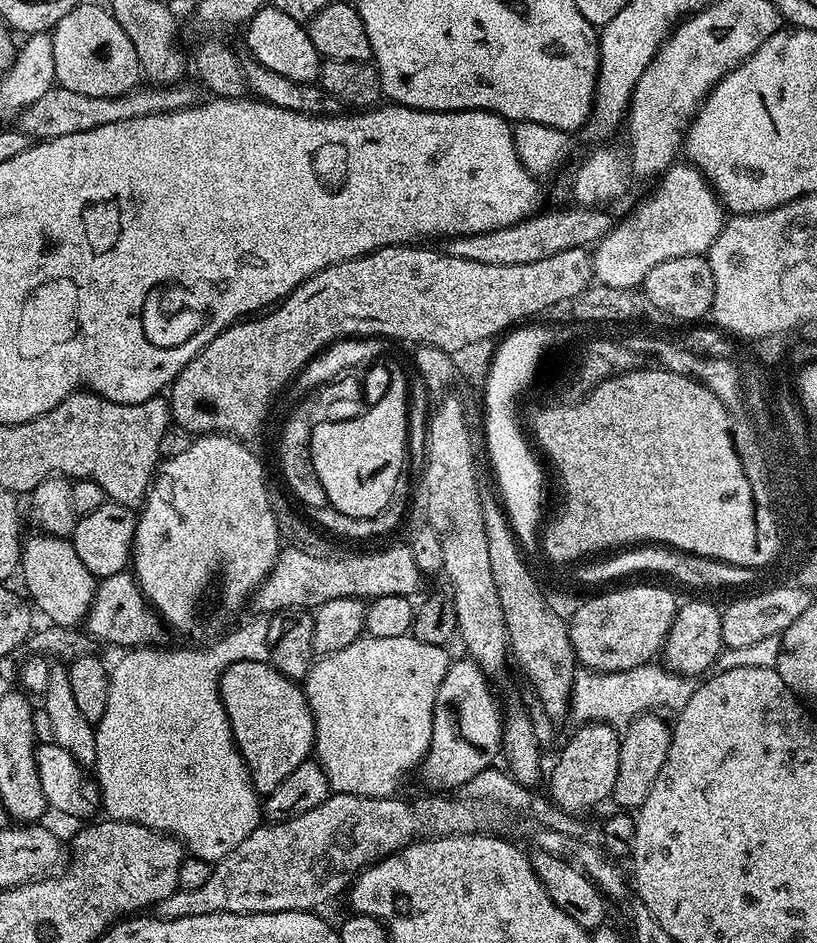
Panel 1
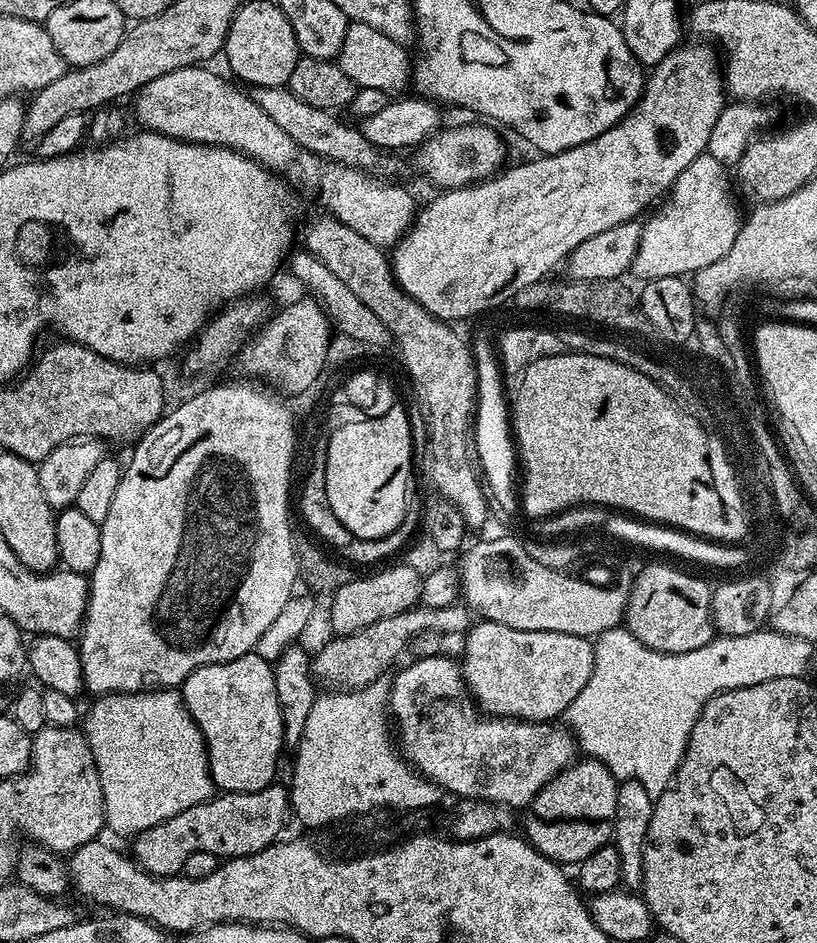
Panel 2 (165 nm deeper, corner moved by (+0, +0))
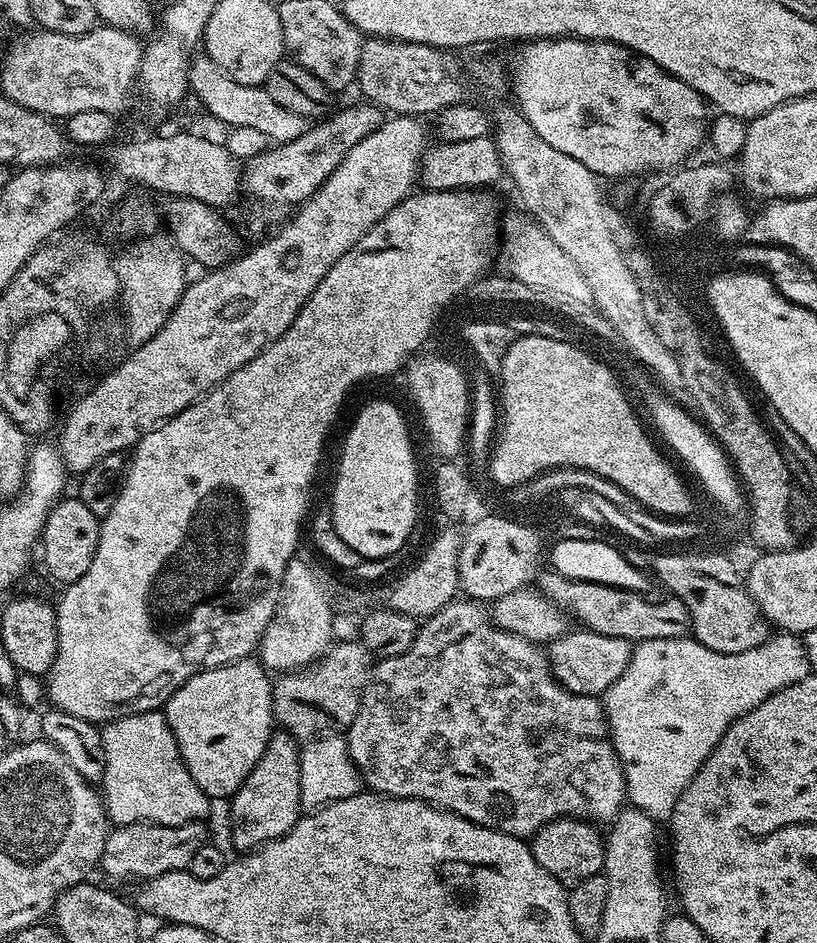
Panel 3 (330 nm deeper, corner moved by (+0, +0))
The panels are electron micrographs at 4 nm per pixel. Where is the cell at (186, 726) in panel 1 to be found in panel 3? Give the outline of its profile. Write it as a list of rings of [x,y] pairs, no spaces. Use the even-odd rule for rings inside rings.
[[[163,711],[139,712],[109,720],[103,725],[100,737],[106,754],[102,799],[113,825],[182,826],[205,819],[210,798],[190,778],[190,770],[182,762],[178,742],[168,728]]]

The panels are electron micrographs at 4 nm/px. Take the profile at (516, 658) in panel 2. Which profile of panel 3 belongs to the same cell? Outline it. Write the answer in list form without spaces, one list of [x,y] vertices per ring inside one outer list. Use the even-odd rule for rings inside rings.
[[[569,630],[547,645],[546,655],[552,665],[552,676],[563,688],[574,694],[599,697],[626,670],[632,657],[633,641],[610,638],[587,630]]]

